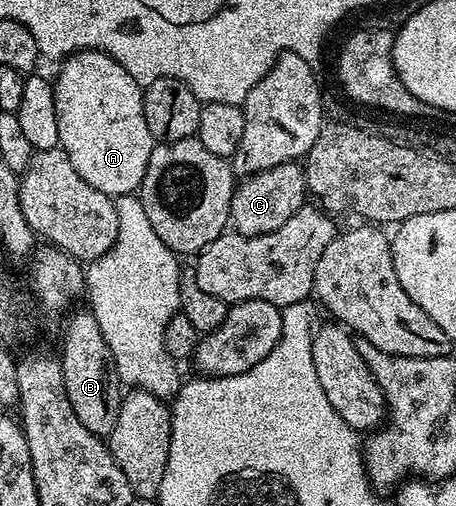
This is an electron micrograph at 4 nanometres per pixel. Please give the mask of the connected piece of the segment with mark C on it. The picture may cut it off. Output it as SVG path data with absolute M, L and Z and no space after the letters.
M297 161L276 164L276 168L261 170L243 177L235 185L230 205L229 225L237 233L251 238L276 232L301 208L307 205L306 171Z

